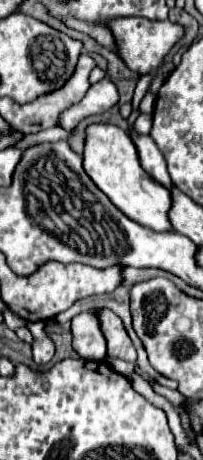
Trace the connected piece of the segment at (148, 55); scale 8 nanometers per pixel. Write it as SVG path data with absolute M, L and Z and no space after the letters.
M123 17L123 19L113 19L113 23L109 25L111 33L115 35L117 47L119 47L119 55L125 61L125 65L139 73L139 75L149 75L153 71L157 71L163 63L167 53L177 45L177 41L185 35L183 25L179 23L171 23L167 21L151 21L145 17Z

